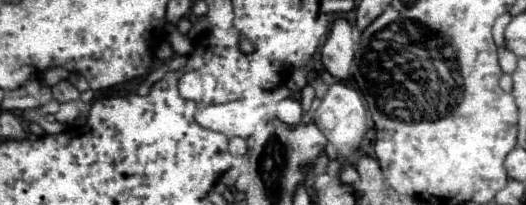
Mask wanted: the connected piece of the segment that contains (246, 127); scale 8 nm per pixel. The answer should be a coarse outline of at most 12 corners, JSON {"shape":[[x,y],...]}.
{"shape":[[270,99],[200,107],[196,121],[226,137],[248,139],[274,115]]}

